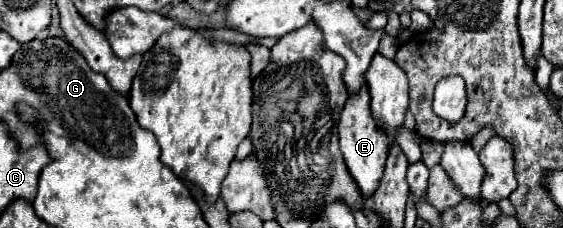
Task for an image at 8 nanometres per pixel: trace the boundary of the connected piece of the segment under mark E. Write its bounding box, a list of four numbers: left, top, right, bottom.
[338,88,388,198]

